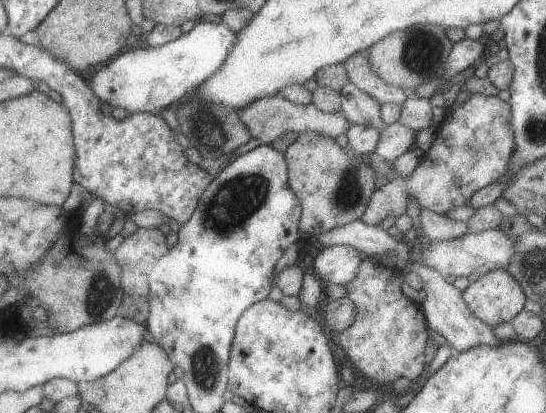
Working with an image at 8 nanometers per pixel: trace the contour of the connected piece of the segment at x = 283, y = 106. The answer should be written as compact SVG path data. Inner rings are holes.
M279 94L252 101L246 108L236 111L235 117L239 118L249 130L253 143L264 145L274 143L280 135L289 132L296 134L315 132L334 139L338 134L344 134L350 125L341 111L325 113L318 110L312 103L295 105Z

